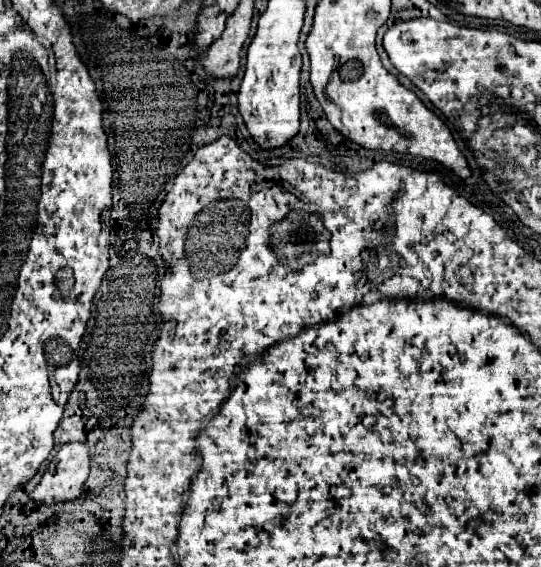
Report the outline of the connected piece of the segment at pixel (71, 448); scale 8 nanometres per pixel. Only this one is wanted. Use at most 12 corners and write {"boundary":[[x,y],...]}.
{"boundary":[[82,442],[64,444],[32,498],[44,506],[76,500],[90,474]]}

